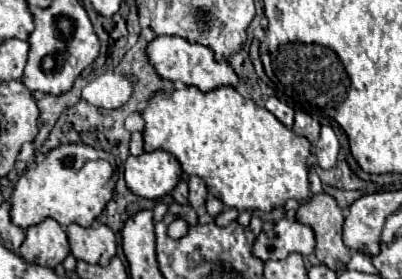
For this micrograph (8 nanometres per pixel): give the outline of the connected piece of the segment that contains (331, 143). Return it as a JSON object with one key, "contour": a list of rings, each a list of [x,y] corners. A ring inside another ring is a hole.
{"contour":[[[322,127],[320,131],[320,139],[316,143],[316,157],[318,157],[318,167],[322,169],[330,169],[336,163],[338,157],[338,137],[332,131],[332,127]]]}

